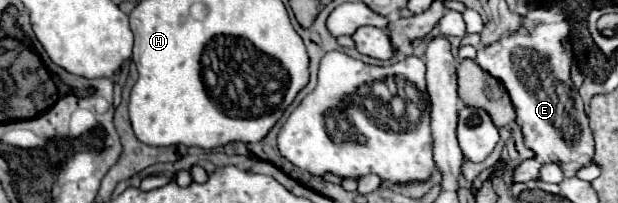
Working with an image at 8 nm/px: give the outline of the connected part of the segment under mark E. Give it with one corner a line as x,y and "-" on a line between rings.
555,19
553,23
537,25
533,33
509,35
509,37
503,37
503,39
487,45
487,47
477,49
475,61
481,69
491,73
505,85
505,89
515,105
517,123
523,129
525,145
529,145
529,149
533,149
535,155
543,163
557,163
565,177
575,177
575,173
581,167
585,167
593,161
593,135
589,133
589,121
583,111
583,101
579,97
579,105
577,105
577,99
575,99
577,89
569,79
571,57
563,47
563,39
569,35
569,31
571,31
571,27
565,19

